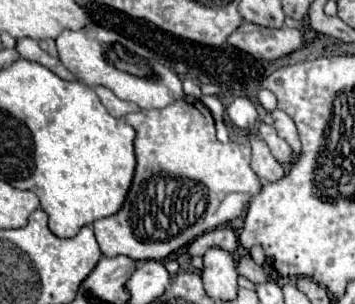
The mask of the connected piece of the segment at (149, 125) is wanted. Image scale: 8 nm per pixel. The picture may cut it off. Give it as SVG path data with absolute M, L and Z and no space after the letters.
M183 96L161 110L139 110L135 114L127 114L125 122L137 132L133 142L137 166L133 184L121 210L113 216L93 222L99 248L105 256L123 254L133 260L165 260L169 254L187 246L207 230L239 218L249 200L261 190L261 182L249 166L251 144L249 140L241 138L249 133L230 125L230 140L227 144L219 142L213 116L201 100Z

